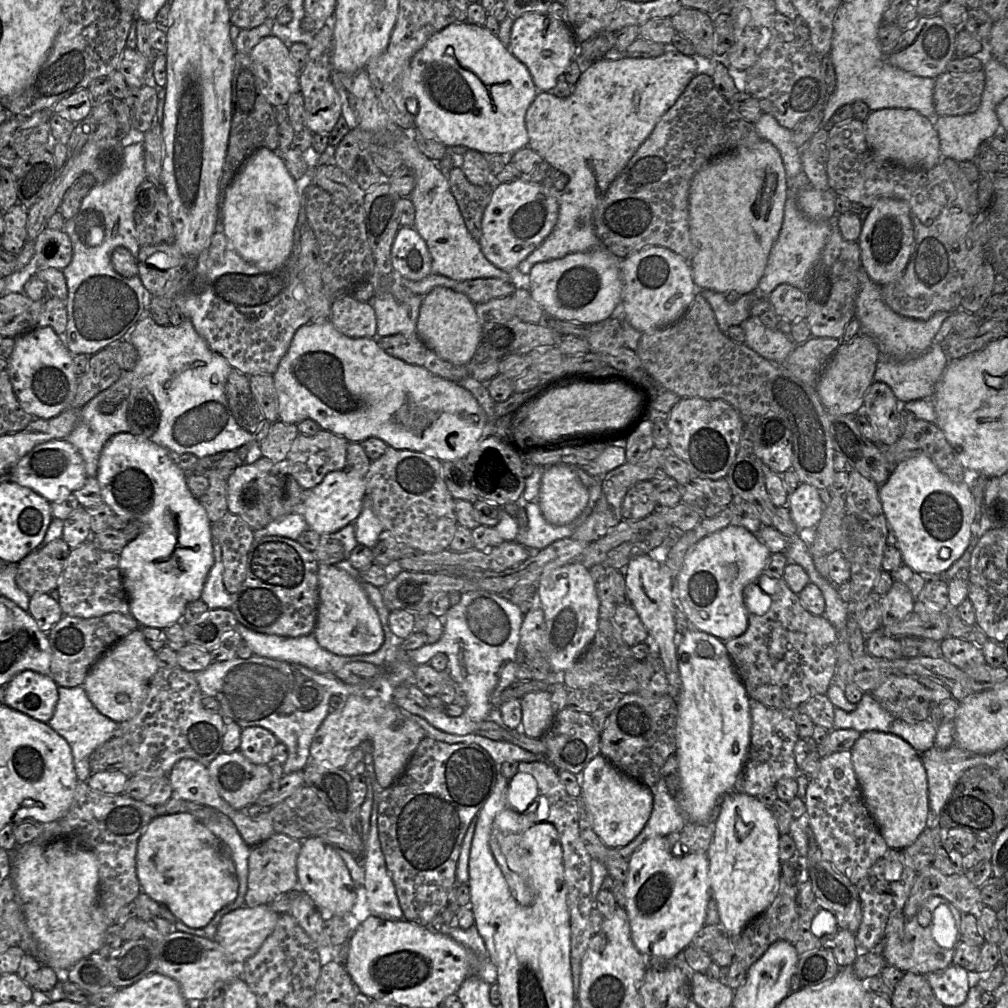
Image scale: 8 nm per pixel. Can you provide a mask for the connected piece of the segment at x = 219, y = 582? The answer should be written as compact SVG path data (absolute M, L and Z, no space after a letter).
M217 537L212 538L214 564L205 580L200 599L207 604L209 609L230 609L232 595L227 592L223 584L222 553Z

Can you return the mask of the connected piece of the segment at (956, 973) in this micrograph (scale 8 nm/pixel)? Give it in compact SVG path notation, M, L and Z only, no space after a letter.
M958 965L924 975L936 998L945 1007L959 1007L968 997L969 990L976 985L969 971Z

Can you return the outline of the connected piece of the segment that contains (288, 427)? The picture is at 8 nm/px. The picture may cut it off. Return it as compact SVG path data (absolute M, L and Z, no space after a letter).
M281 421L273 423L268 435L260 443L262 456L275 464L285 464L298 434L296 424L286 424Z

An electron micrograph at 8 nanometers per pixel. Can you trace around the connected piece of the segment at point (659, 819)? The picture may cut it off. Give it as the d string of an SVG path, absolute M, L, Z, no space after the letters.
M670 755L661 769L661 778L650 788L653 795L651 815L638 836L628 845L617 850L621 857L628 859L645 840L680 832L688 823L687 817L680 809L675 797L669 793L665 782L666 776L677 772L677 766L676 755Z

